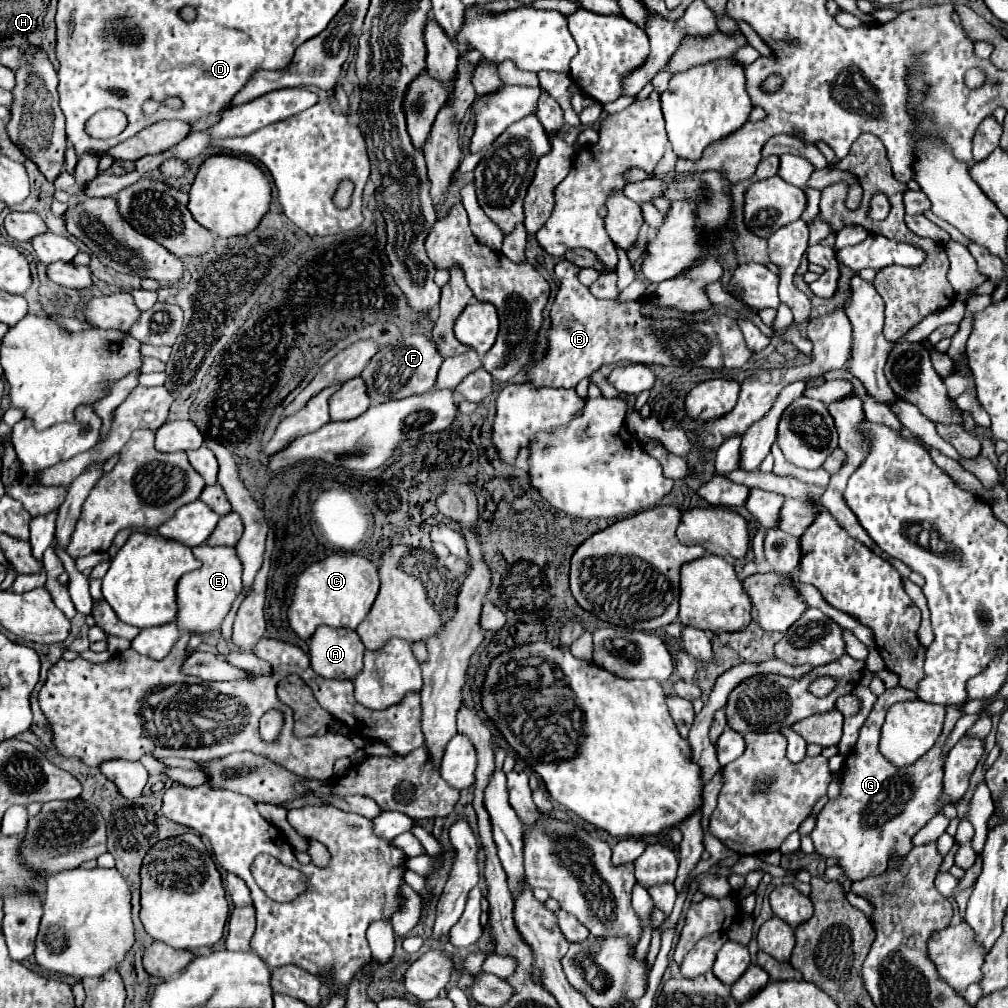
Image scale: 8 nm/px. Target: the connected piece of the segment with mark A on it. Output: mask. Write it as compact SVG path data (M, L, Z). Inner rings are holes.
M320 625L308 643L312 669L328 679L352 679L362 669L364 645L354 629Z

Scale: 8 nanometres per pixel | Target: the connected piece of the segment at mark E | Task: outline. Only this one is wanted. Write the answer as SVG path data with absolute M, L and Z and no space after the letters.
M202 543L194 547L192 553L198 561L202 561L202 567L186 573L178 581L176 625L180 631L190 631L190 633L216 631L220 629L224 617L232 609L232 603L236 601L236 597L242 593L242 563L234 547L210 547Z

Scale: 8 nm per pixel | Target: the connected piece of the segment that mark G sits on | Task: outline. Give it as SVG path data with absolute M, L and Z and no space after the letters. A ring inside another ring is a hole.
M892 687L878 697L872 713L860 729L856 745L846 755L840 795L824 805L816 819L816 827L810 833L816 851L824 857L838 859L838 865L844 869L844 875L852 883L882 875L888 869L888 859L892 855L904 857L912 849L910 841L918 829L922 829L938 813L938 797L942 791L944 775L940 747L962 713L954 705L946 707L948 713L940 741L920 761L898 769L878 751L880 727L884 723L886 711L898 701L916 701L916 693L904 687Z

